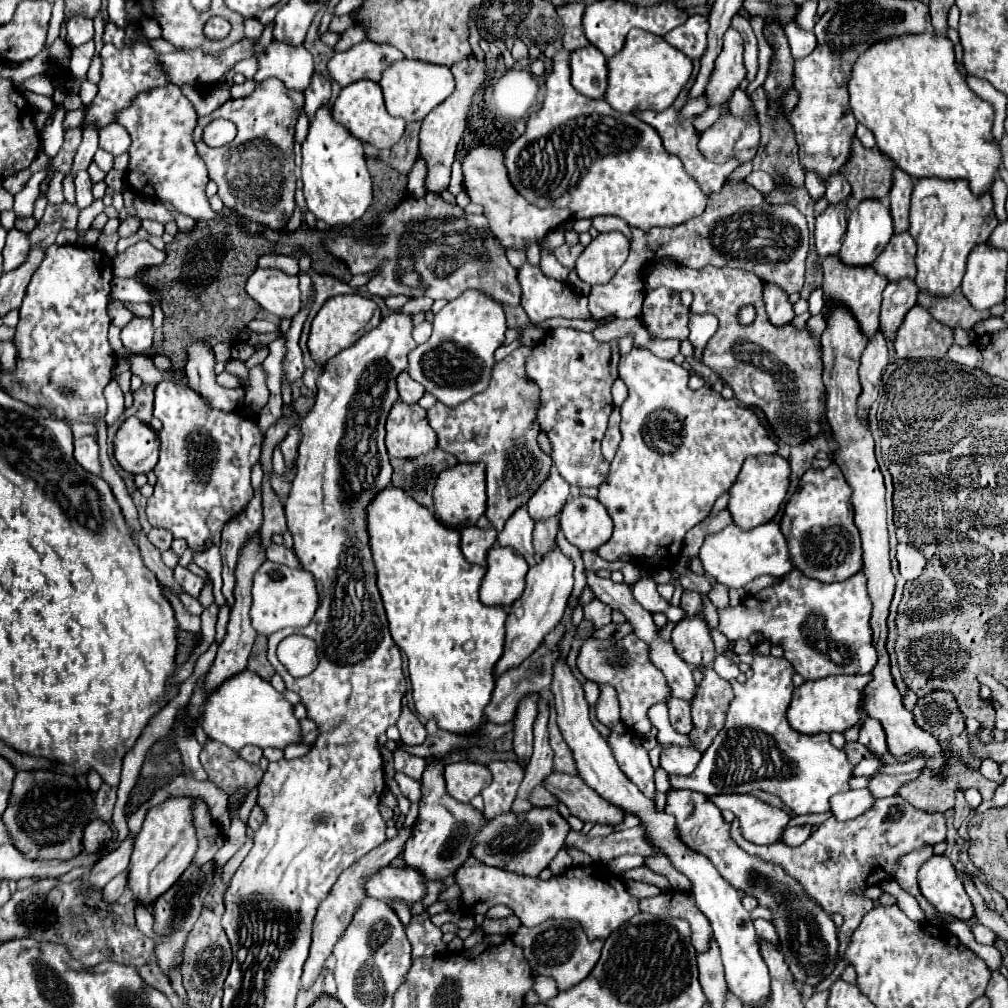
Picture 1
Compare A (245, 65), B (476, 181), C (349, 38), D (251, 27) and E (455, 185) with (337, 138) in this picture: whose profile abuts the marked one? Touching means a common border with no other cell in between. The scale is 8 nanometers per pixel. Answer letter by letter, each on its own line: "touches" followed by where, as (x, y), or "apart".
A: apart
B: apart
C: apart
D: apart
E: apart

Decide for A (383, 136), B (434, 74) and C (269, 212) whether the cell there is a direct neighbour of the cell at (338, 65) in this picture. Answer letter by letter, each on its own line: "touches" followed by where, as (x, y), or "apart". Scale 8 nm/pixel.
A: touches (360, 80)
B: touches (389, 67)
C: apart

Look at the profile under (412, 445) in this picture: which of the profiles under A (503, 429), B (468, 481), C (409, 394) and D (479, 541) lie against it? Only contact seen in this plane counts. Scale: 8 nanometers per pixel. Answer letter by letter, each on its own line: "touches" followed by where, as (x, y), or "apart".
A: touches (431, 428)
B: apart
C: touches (407, 403)
D: apart

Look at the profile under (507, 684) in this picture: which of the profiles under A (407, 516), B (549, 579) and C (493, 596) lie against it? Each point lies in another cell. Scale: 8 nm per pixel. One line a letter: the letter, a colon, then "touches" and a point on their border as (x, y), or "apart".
A: touches (490, 699)
B: touches (521, 663)
C: apart

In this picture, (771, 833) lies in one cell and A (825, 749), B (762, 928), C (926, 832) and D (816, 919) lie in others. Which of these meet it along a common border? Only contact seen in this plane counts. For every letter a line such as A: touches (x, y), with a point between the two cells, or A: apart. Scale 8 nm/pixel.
A: touches (730, 793)
B: apart
C: touches (749, 840)
D: touches (714, 804)

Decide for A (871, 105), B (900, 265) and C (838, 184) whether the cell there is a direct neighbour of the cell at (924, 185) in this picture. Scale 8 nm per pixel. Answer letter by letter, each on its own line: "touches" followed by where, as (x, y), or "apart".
A: touches (955, 178)
B: touches (915, 253)
C: apart

